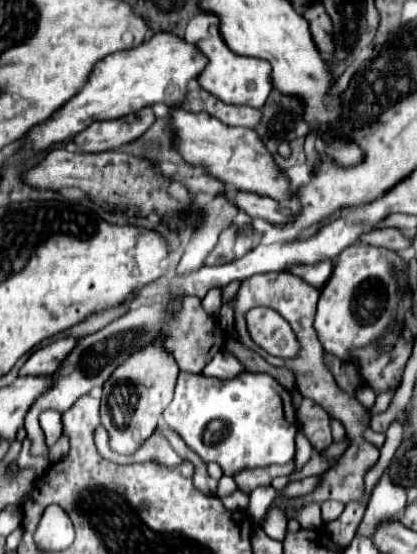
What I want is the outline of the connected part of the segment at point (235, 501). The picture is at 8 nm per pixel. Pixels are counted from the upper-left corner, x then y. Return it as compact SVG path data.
M237 490L235 494L231 494L227 498L221 498L221 500L227 506L227 510L247 510L247 506L249 506L249 496L243 494L241 490Z

